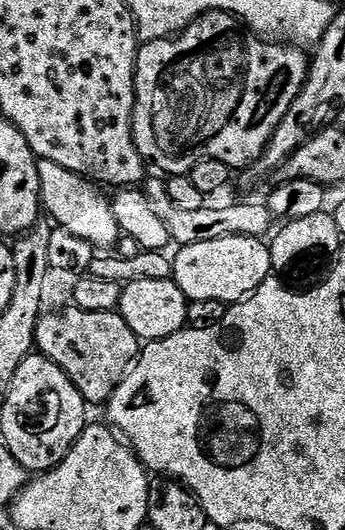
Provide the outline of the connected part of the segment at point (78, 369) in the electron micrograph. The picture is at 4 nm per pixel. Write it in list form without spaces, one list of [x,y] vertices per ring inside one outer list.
[[[69,305],[41,314],[36,326],[35,350],[68,374],[85,404],[104,405],[140,358],[142,341],[116,311],[87,311]]]

